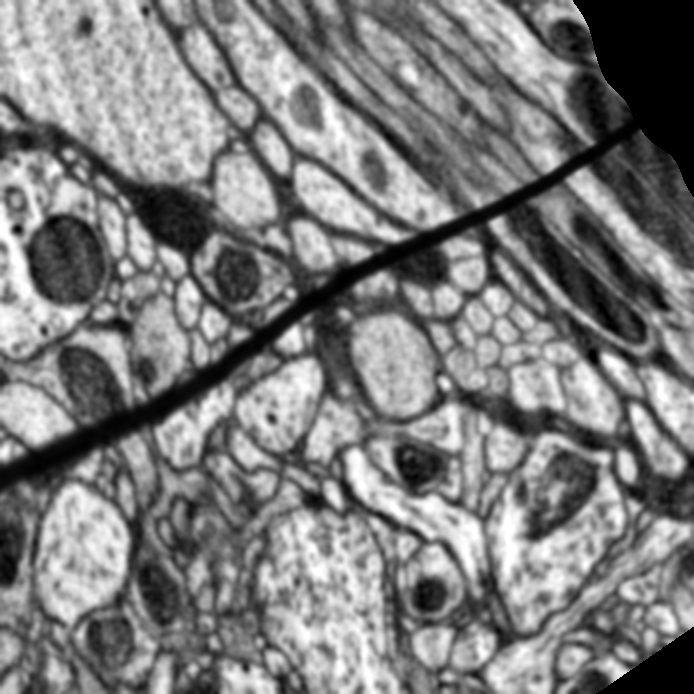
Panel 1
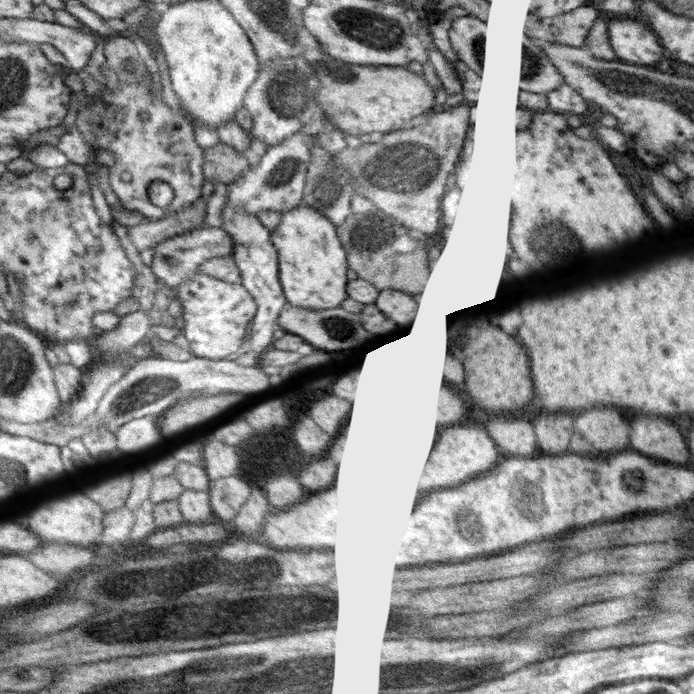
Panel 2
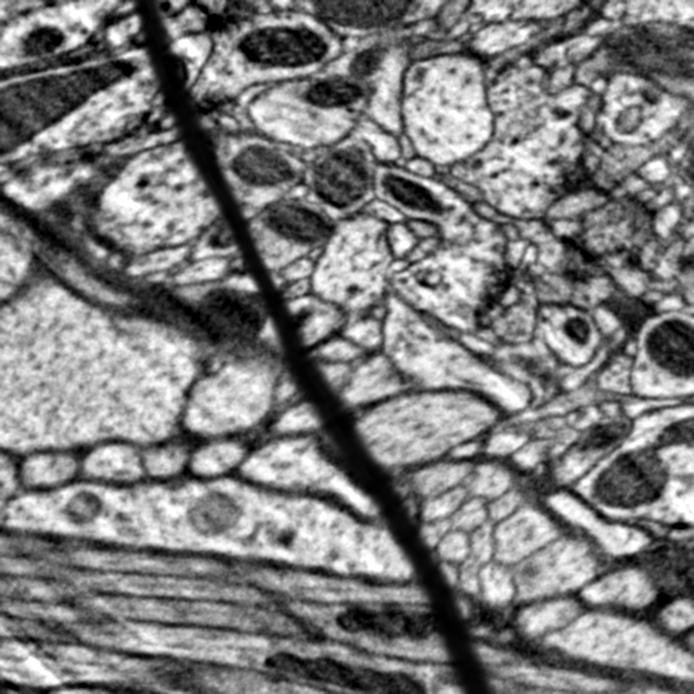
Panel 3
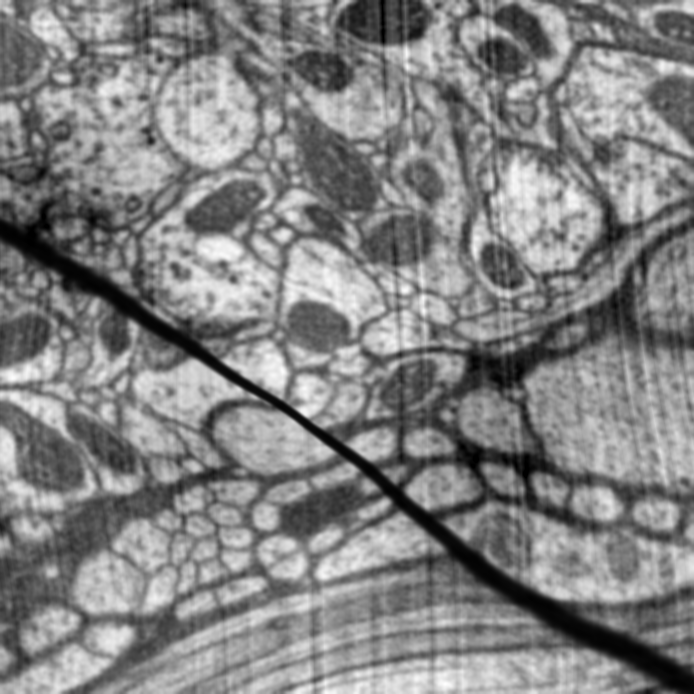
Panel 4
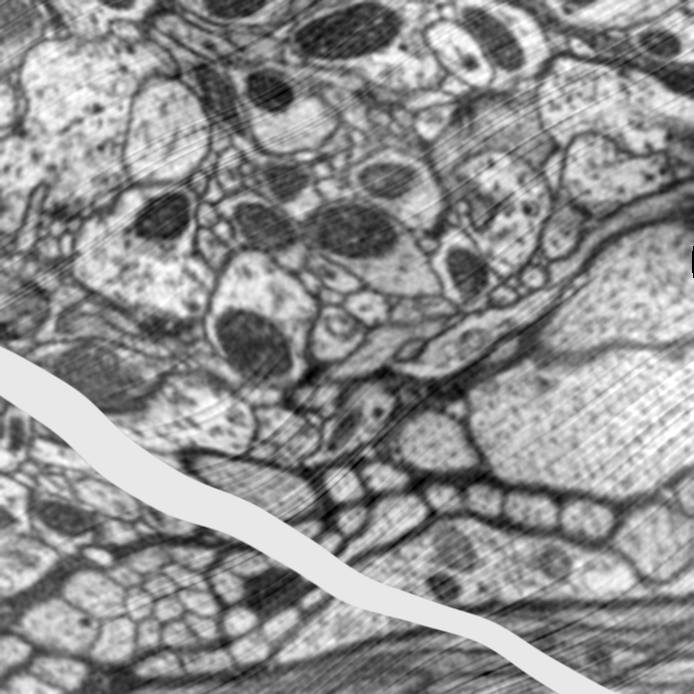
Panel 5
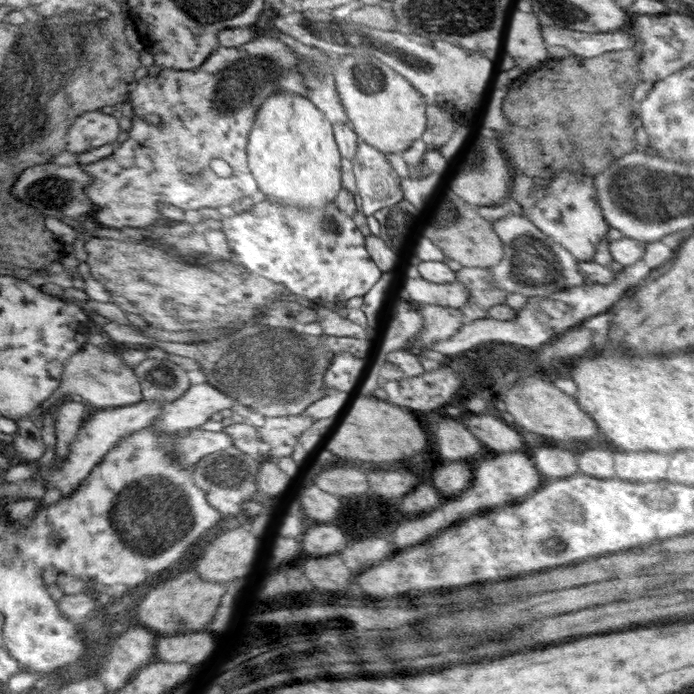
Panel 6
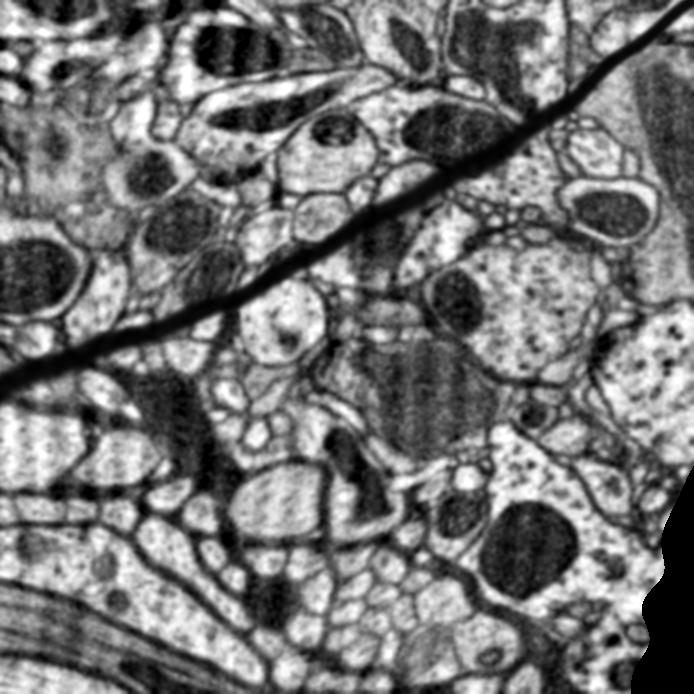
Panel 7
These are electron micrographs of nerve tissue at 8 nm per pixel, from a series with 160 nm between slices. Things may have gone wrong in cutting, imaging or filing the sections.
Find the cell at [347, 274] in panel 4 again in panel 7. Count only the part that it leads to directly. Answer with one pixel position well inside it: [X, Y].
[275, 321]

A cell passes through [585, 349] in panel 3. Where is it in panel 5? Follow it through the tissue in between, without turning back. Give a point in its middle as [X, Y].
[3, 457]

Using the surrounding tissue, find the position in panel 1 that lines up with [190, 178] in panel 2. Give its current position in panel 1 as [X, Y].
[191, 510]

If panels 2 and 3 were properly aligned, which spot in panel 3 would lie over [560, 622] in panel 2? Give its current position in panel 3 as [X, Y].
[202, 623]

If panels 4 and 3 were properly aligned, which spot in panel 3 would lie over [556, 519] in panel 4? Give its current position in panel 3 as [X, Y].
[157, 495]

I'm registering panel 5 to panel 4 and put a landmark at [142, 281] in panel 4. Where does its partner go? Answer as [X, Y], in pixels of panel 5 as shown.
[90, 278]

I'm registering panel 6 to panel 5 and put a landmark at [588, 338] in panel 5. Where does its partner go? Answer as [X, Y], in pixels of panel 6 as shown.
[690, 315]

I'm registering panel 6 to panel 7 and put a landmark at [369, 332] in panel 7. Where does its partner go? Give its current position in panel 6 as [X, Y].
[332, 325]

